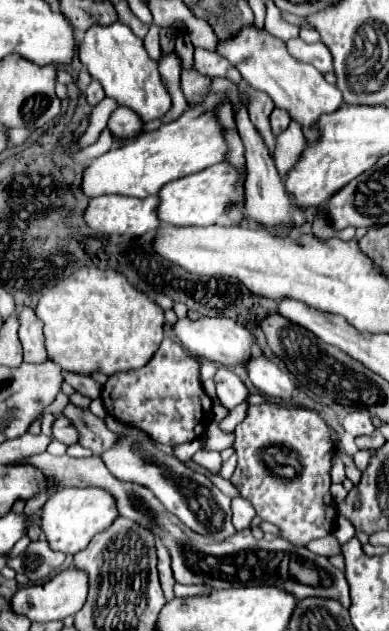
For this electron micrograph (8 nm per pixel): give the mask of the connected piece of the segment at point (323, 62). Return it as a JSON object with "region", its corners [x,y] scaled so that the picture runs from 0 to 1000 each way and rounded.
{"region":[[[753,60],[753,63],[738,63],[733,67],[738,79],[748,82],[748,89],[758,95],[774,95],[774,98],[794,98],[805,101],[815,111],[825,111],[830,117],[856,111],[856,92],[851,92],[851,82],[841,79],[841,73],[830,67],[815,67],[815,70],[789,70],[779,67],[774,60]]]}

